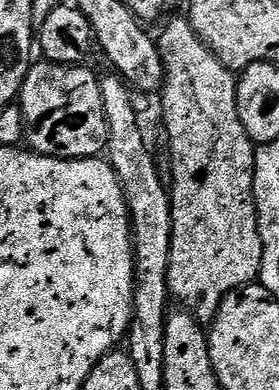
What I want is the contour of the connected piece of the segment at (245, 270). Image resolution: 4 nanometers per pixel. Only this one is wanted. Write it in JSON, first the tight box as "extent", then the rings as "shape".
{"extent":[156,17,262,324],"shape":[[[171,17],[165,23],[167,26],[163,28],[162,35],[157,35],[156,38],[162,63],[166,66],[166,77],[160,91],[162,122],[166,125],[166,134],[170,137],[170,150],[174,153],[174,167],[171,168],[170,174],[168,170],[168,193],[170,207],[172,208],[172,252],[168,256],[168,288],[170,289],[170,297],[175,303],[185,307],[199,322],[209,324],[213,322],[224,296],[228,296],[228,292],[239,290],[242,286],[251,285],[261,272],[262,242],[257,224],[257,200],[254,198],[254,153],[256,144],[250,139],[248,132],[244,132],[244,124],[240,124],[240,112],[236,108],[238,79],[235,71],[228,69],[224,64],[220,64],[220,60],[203,44],[198,33],[192,28],[189,17],[173,18]]]}

